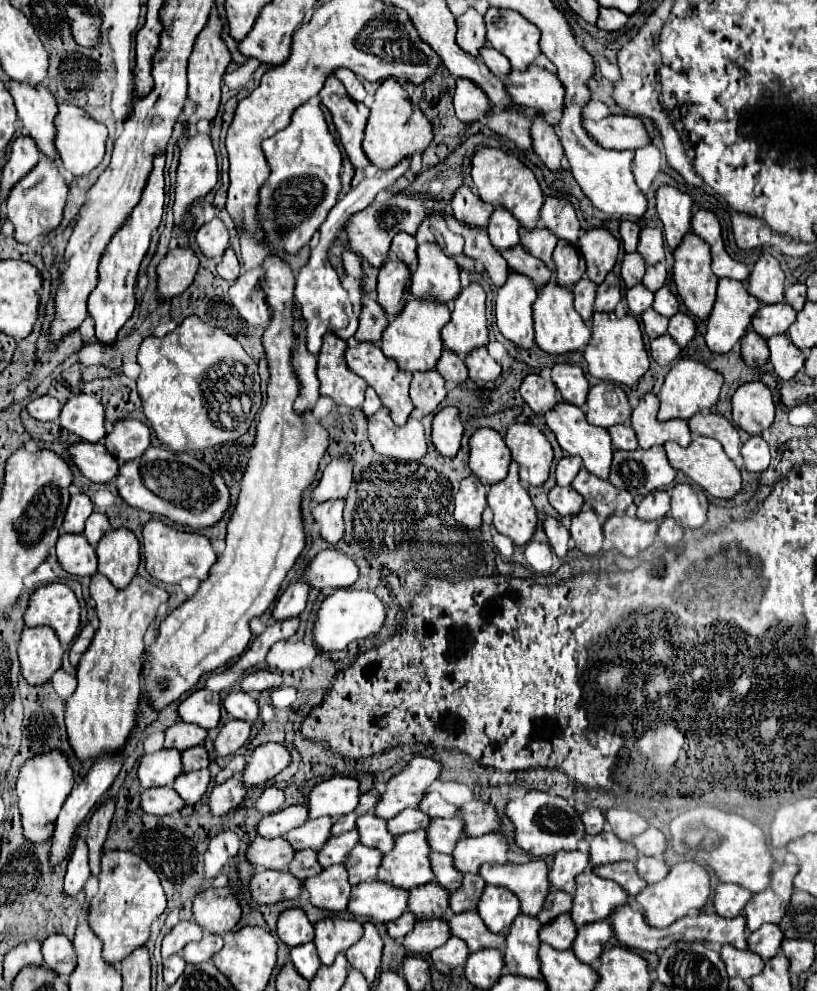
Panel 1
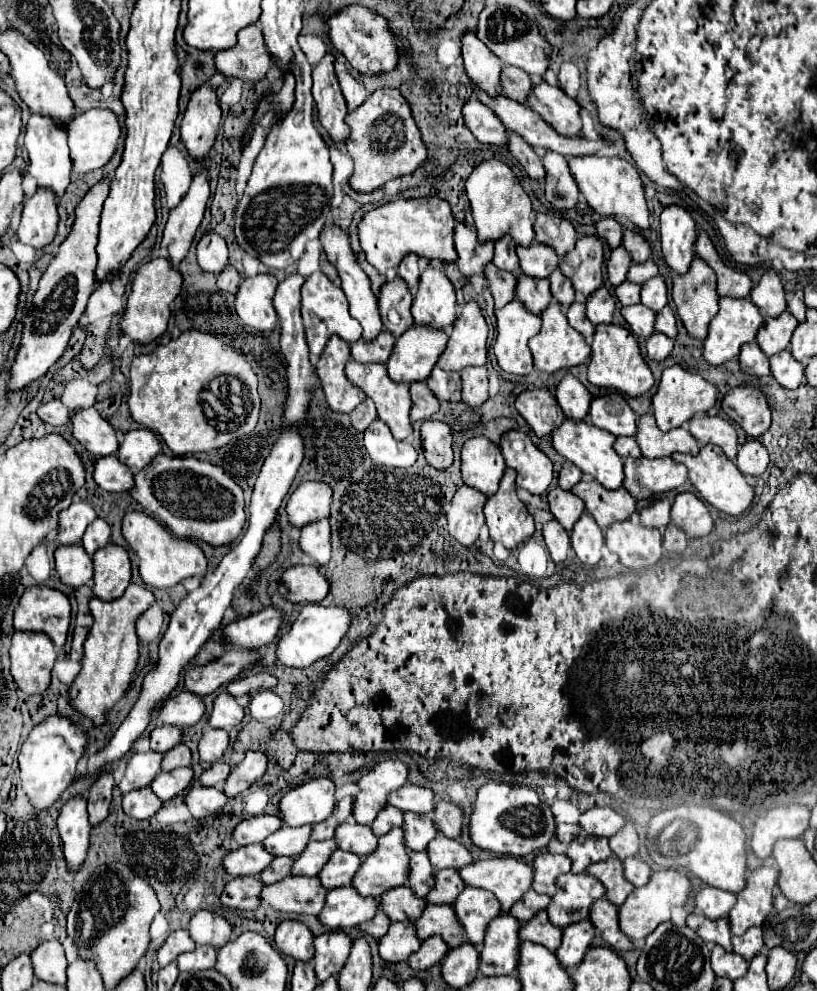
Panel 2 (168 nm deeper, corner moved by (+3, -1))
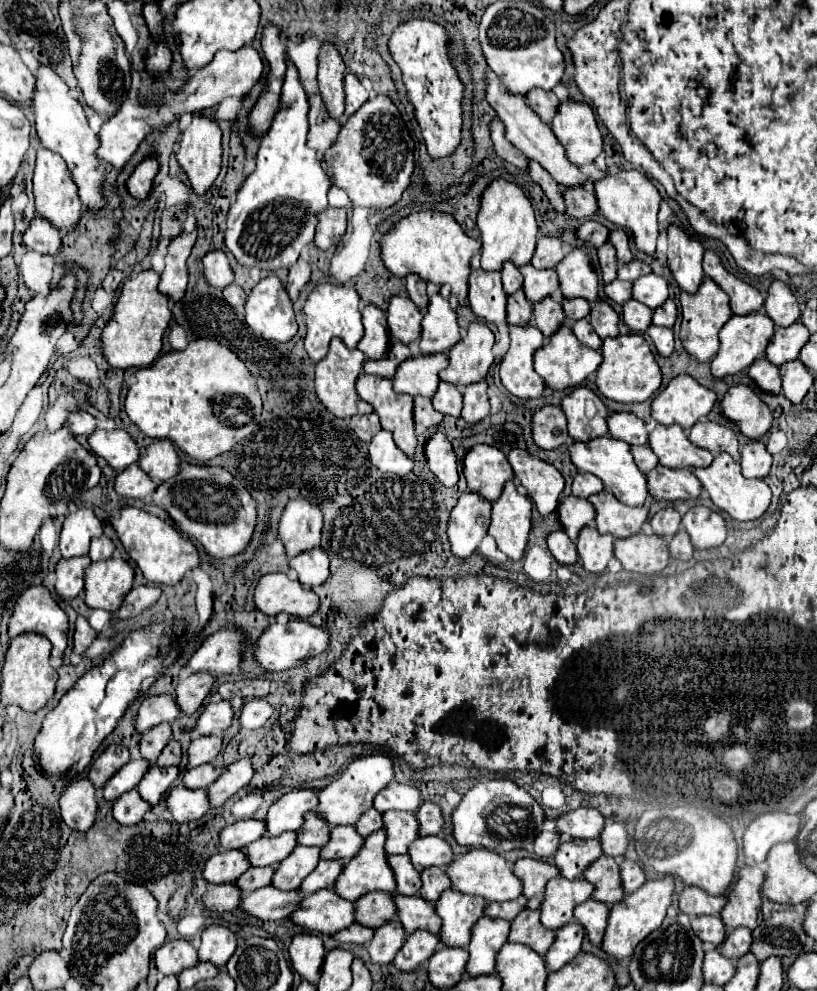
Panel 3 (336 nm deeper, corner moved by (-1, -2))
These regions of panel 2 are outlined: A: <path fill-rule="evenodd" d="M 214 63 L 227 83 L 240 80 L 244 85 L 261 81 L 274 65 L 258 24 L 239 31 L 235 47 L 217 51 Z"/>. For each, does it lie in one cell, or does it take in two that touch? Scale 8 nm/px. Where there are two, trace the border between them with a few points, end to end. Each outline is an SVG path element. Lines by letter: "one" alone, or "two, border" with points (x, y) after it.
A: one

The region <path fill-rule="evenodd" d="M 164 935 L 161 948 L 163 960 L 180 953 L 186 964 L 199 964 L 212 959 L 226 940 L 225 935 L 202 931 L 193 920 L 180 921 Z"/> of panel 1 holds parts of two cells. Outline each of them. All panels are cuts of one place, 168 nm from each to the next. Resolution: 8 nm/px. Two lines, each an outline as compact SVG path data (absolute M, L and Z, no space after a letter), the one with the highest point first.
M193 920L180 921L162 940L161 955L163 960L180 953L188 942L199 941L203 936L201 926Z
M204 931L199 941L188 942L180 952L180 956L185 959L186 964L199 964L212 959L219 949L224 946L225 935L214 934Z

